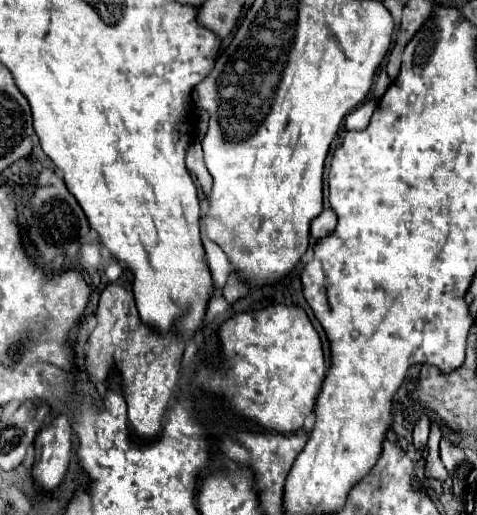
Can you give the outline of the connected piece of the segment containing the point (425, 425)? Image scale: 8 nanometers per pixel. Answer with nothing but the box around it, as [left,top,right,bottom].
[413,415,429,451]

